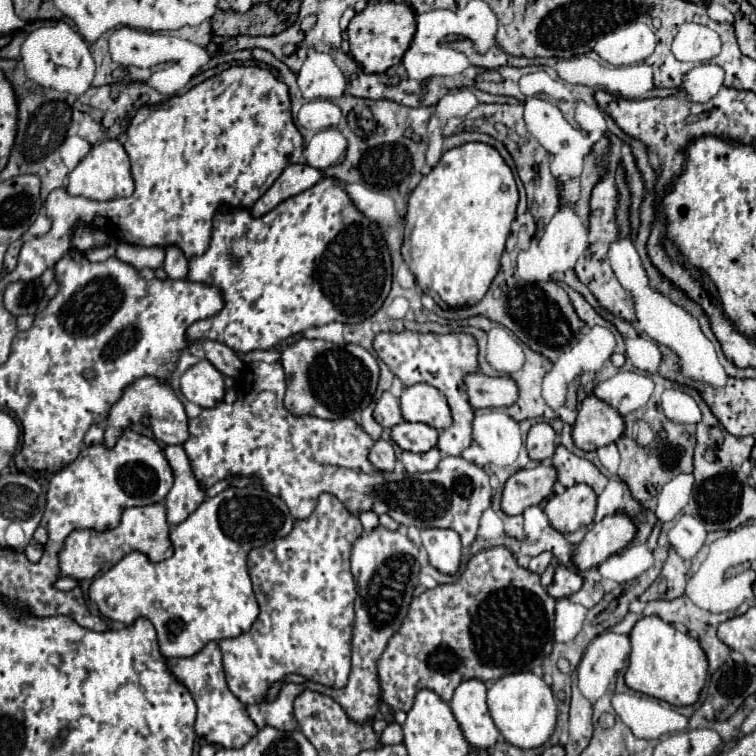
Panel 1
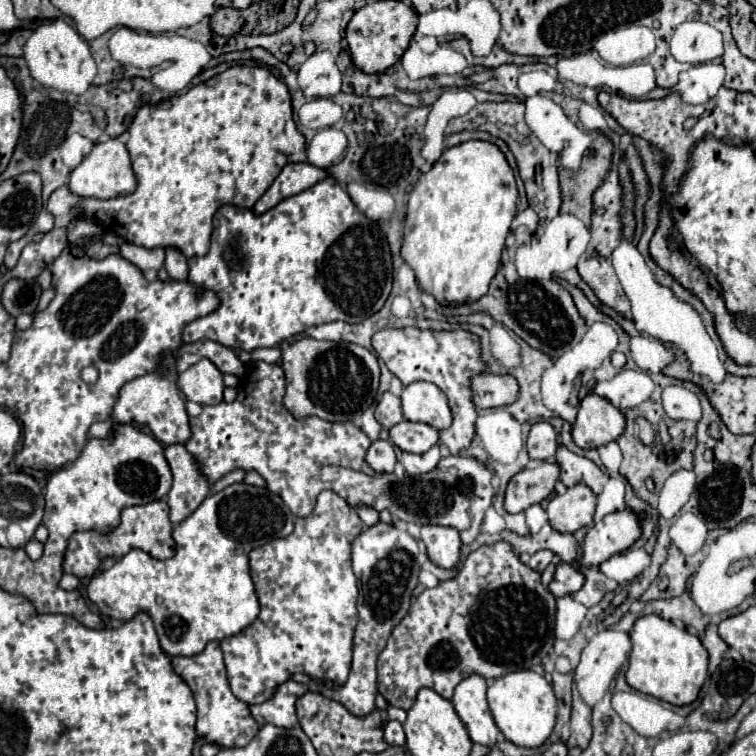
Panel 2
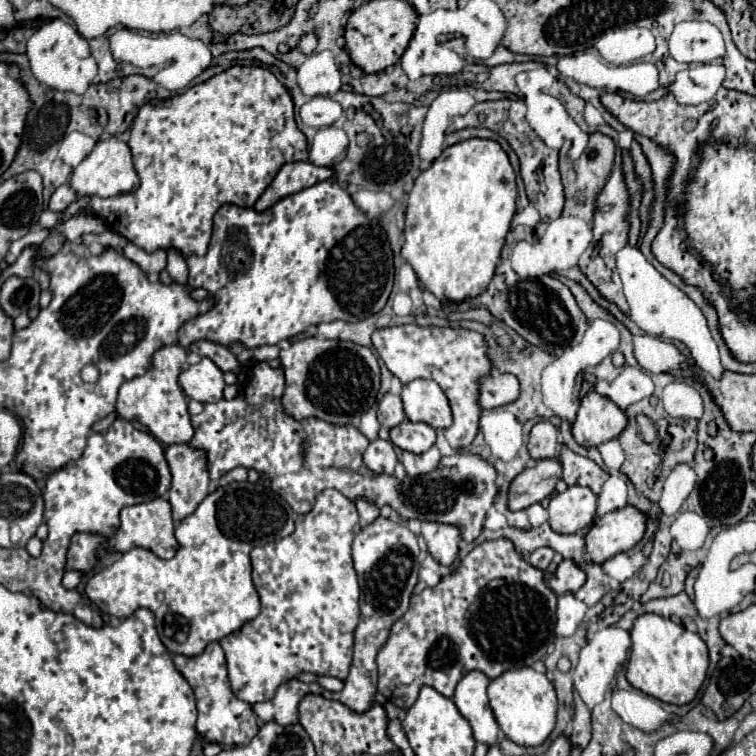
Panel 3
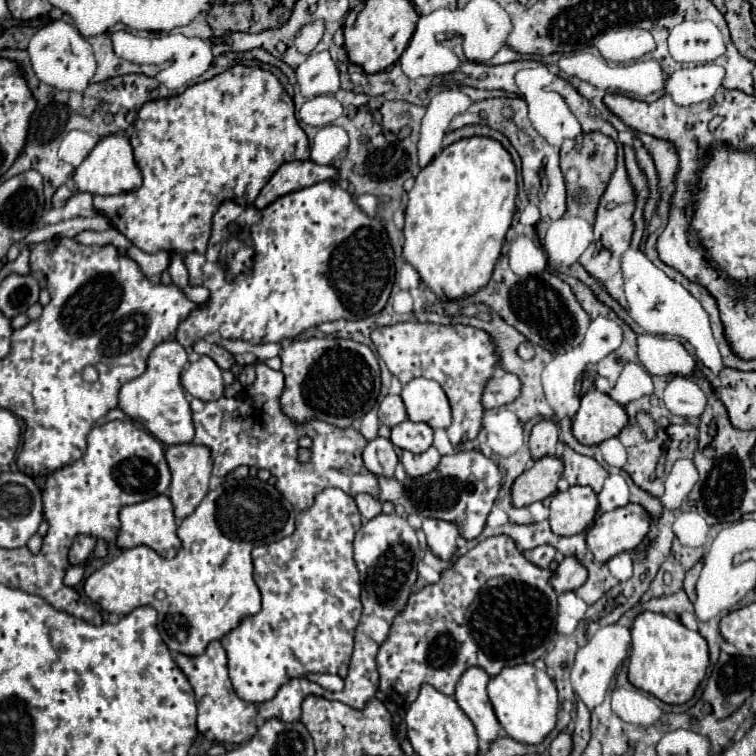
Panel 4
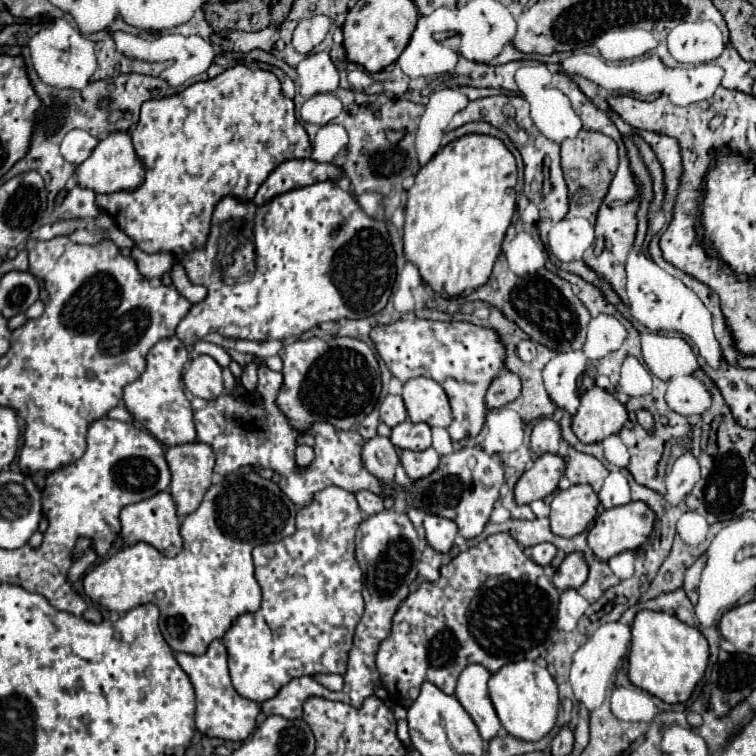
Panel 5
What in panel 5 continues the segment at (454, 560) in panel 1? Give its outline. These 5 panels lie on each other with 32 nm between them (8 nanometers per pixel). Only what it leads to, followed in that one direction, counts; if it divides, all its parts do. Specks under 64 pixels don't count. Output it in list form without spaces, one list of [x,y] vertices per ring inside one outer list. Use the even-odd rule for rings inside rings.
[[[426,516],[424,518],[426,542],[440,554],[448,554],[454,548],[456,538],[456,524],[452,520],[444,520],[440,516]]]

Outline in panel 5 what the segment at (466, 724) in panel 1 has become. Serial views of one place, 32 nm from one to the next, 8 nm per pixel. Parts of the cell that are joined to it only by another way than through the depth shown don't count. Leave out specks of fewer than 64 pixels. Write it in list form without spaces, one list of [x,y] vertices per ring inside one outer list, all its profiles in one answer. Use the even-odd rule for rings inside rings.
[[[470,664],[460,674],[458,684],[456,684],[456,694],[454,694],[458,698],[458,702],[462,704],[462,708],[474,720],[474,724],[480,732],[480,738],[484,742],[492,740],[498,734],[498,730],[502,728],[502,724],[494,712],[494,706],[490,702],[490,696],[488,696],[488,686],[486,686],[488,678],[490,678],[490,672],[484,666]]]

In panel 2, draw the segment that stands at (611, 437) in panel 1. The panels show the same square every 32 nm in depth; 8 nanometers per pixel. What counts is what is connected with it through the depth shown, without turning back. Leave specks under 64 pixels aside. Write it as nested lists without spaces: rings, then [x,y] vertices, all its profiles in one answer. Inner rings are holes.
[[[588,394],[578,408],[578,418],[572,426],[574,442],[584,448],[598,448],[616,440],[626,426],[624,414],[608,400]]]

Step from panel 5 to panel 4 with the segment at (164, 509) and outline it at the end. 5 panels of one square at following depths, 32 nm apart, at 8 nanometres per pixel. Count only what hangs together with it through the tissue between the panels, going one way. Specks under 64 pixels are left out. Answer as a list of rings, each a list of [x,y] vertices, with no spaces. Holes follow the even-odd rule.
[[[156,496],[152,500],[124,506],[122,508],[122,526],[116,536],[116,546],[122,550],[134,548],[134,546],[148,546],[154,552],[158,552],[162,558],[172,558],[180,550],[180,540],[176,536],[176,518],[174,508],[168,496]]]

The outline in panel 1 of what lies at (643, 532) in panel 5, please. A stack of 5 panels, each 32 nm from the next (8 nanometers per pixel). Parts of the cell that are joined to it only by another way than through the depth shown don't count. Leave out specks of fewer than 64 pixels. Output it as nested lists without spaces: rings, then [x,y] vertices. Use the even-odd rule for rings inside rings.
[[[624,514],[606,516],[594,522],[584,534],[584,538],[574,546],[572,564],[578,570],[596,568],[608,556],[624,548],[634,538],[634,534],[636,534],[636,528],[632,520],[628,520],[628,516]]]

